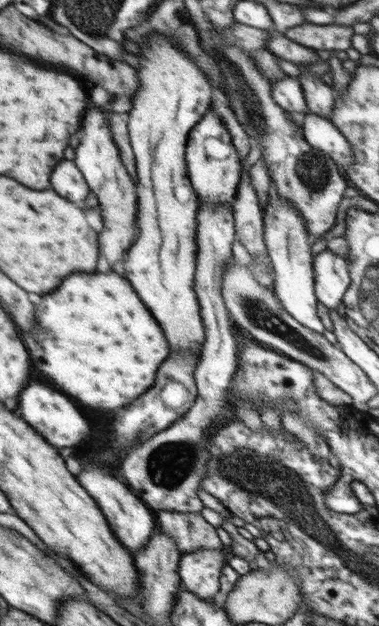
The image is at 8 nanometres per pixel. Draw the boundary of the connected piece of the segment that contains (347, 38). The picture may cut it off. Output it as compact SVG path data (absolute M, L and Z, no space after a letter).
M306 22L285 30L283 35L302 46L317 50L345 51L352 46L355 31L352 26L336 23L316 25Z

